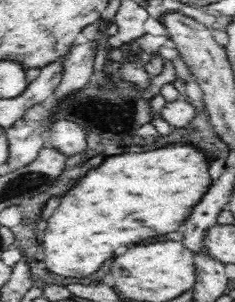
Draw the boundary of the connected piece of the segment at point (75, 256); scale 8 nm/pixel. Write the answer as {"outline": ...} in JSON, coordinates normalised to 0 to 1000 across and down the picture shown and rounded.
{"outline":[[[719,477],[660,497],[464,517],[430,550],[370,570],[370,583],[268,649],[251,695],[230,699],[200,728],[200,755],[170,795],[196,838],[200,891],[251,914],[370,917],[455,854],[472,854],[506,815],[753,768],[762,742],[779,742],[796,715],[813,715],[813,695],[855,669],[898,616],[881,556],[881,510],[813,477]]]}

